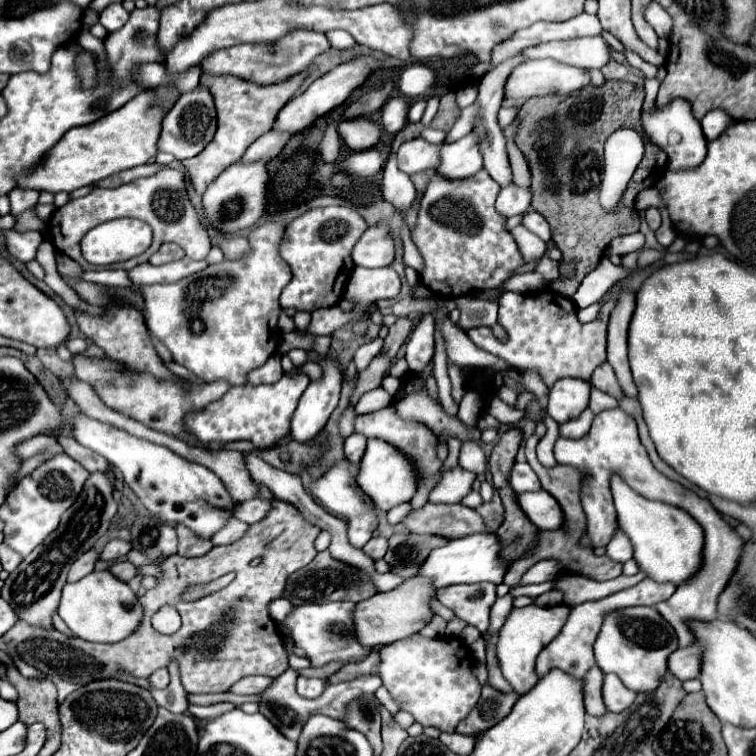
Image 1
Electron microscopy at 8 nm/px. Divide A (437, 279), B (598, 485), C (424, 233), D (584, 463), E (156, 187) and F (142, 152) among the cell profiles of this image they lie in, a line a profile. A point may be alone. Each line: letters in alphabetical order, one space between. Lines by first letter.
A C
B D
E
F

